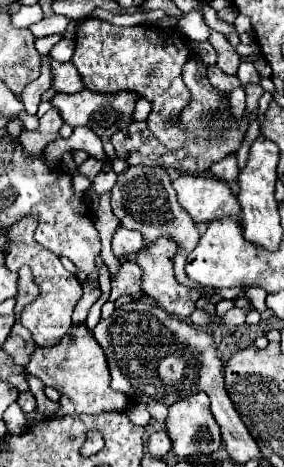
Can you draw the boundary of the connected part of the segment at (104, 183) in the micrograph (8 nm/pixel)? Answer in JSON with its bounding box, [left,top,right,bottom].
[91,170,117,196]

